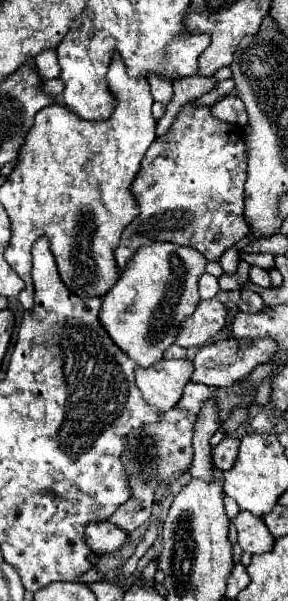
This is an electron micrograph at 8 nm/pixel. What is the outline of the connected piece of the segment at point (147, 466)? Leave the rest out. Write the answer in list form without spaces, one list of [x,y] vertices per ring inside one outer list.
[[[189,382],[185,386],[185,392],[183,392],[181,400],[177,402],[177,406],[163,412],[159,416],[159,422],[153,422],[151,426],[143,426],[139,430],[139,434],[127,436],[127,450],[123,450],[123,454],[119,458],[123,458],[123,468],[127,470],[127,480],[129,480],[129,486],[131,486],[131,498],[113,512],[109,522],[113,522],[115,526],[119,526],[123,530],[133,532],[143,522],[149,520],[151,506],[153,506],[153,494],[161,486],[161,482],[165,478],[171,478],[171,476],[191,468],[193,422],[197,418],[201,402],[207,400],[209,394],[211,394],[209,386]]]

